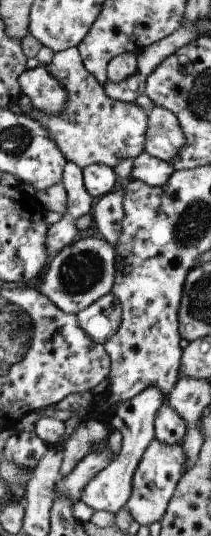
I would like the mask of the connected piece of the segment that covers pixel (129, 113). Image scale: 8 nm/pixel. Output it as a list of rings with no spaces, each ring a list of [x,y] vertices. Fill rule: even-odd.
[[[78,47],[57,52],[53,62],[48,65],[69,93],[68,110],[65,115],[45,115],[45,111],[31,111],[29,116],[41,119],[49,127],[57,145],[68,161],[85,168],[92,164],[105,164],[117,167],[121,161],[140,158],[145,153],[149,130],[148,112],[139,103],[125,103],[109,98],[104,85],[97,83],[95,77],[85,69],[84,60]]]

